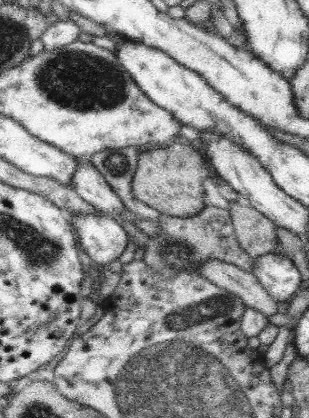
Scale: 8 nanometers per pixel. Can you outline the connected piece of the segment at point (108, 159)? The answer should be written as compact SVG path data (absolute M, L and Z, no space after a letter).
M134 146L116 148L107 153L100 151L90 158L93 167L106 179L113 192L122 200L124 207L139 219L156 220L162 213L138 201L133 196L132 179L137 169L140 150Z

